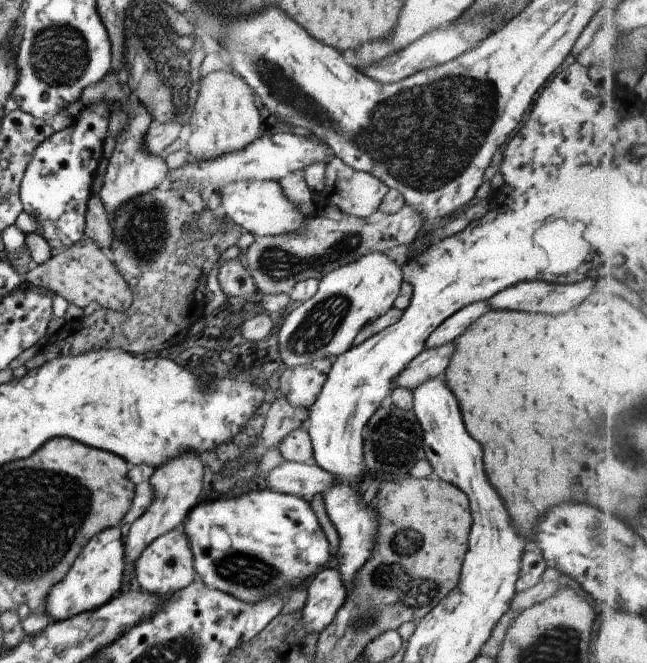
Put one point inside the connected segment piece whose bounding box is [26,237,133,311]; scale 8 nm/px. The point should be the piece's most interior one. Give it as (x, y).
(84, 273)

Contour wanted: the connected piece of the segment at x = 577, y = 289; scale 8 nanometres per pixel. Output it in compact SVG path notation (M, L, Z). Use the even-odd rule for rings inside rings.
M586 278L578 284L562 285L525 281L492 296L490 304L498 310L558 315L587 300L594 292L595 285L596 281L592 278Z

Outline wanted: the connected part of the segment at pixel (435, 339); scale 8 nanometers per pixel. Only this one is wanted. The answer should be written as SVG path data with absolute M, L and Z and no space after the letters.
M474 302L466 305L465 308L450 316L443 324L439 325L439 328L436 328L436 331L432 332L425 349L440 347L454 342L486 312L490 312L490 304L488 302Z

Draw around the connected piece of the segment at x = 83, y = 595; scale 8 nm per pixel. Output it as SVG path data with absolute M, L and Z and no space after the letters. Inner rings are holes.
M109 527L96 534L84 546L76 558L67 576L56 584L49 593L46 602L46 615L50 620L70 619L80 614L96 611L122 592L124 573L124 538L120 527Z

